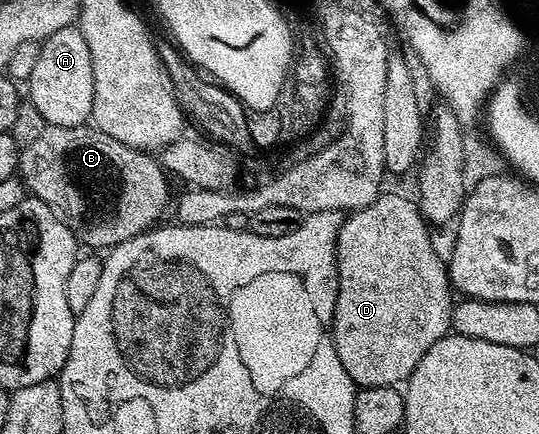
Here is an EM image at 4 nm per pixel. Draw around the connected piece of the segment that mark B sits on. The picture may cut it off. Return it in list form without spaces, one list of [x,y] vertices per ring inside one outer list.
[[[90,124],[77,127],[48,125],[34,143],[29,143],[20,152],[18,176],[30,196],[59,214],[59,218],[70,227],[76,242],[83,244],[84,241],[95,251],[110,250],[131,237],[147,232],[160,220],[158,217],[167,205],[169,177],[160,162],[150,152],[129,147]]]

